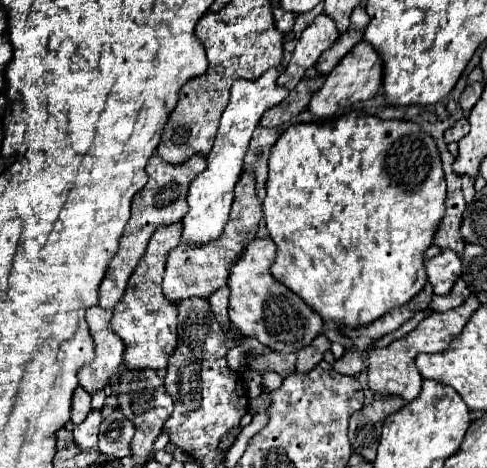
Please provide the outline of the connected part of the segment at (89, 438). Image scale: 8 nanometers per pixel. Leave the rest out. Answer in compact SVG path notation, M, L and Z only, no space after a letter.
M92 409L86 417L86 421L82 421L80 425L74 427L74 441L80 449L92 449L98 445L98 427L102 423L102 415L100 411Z

